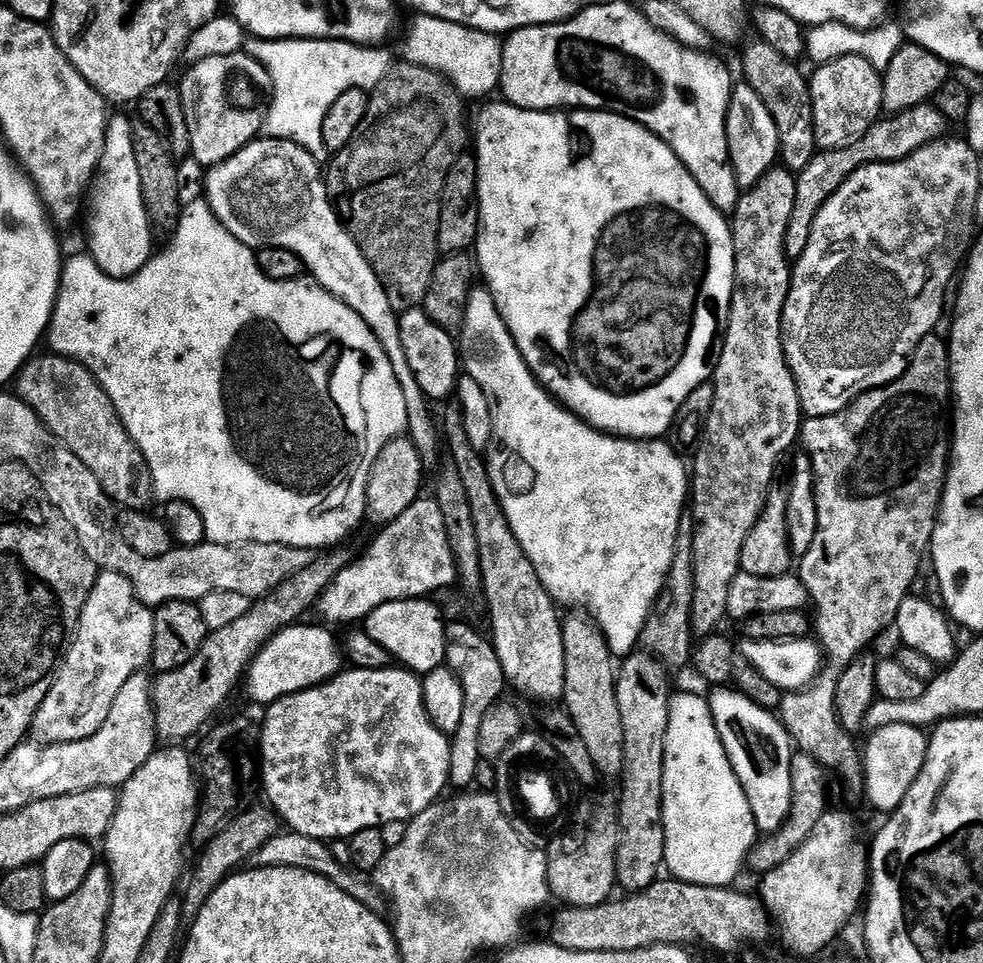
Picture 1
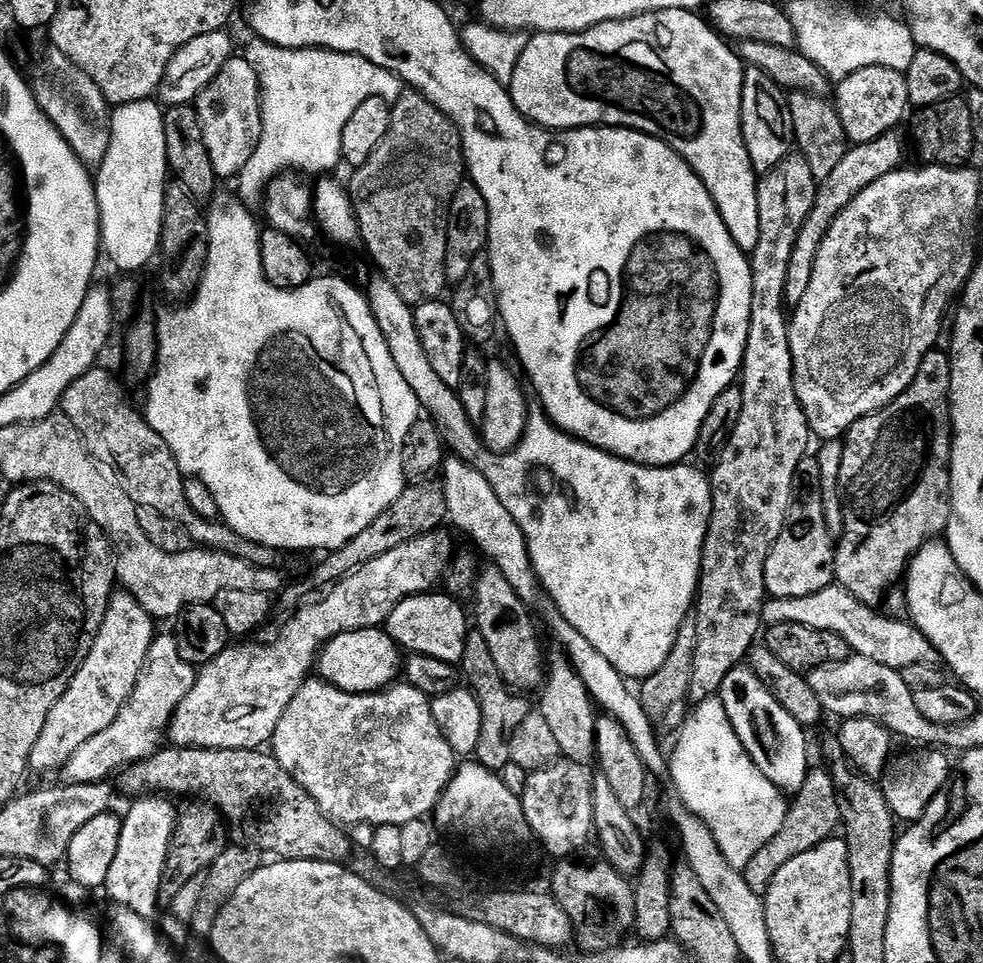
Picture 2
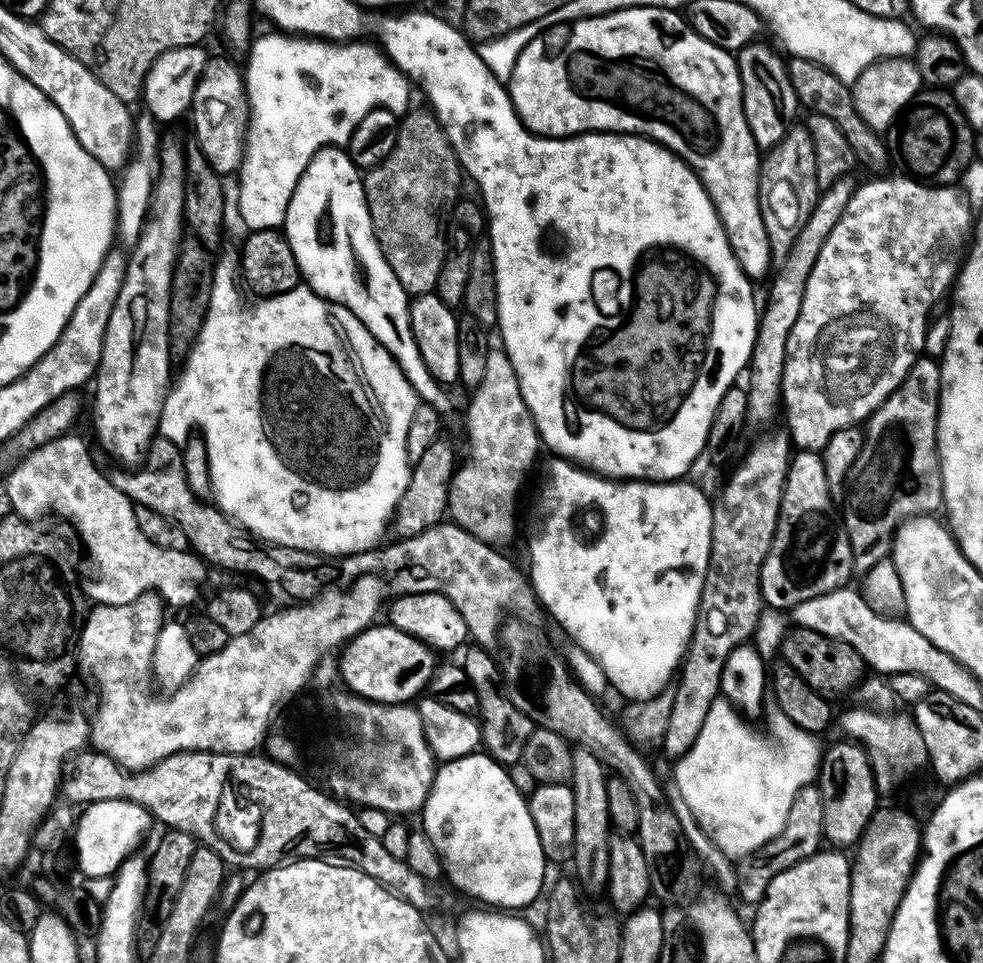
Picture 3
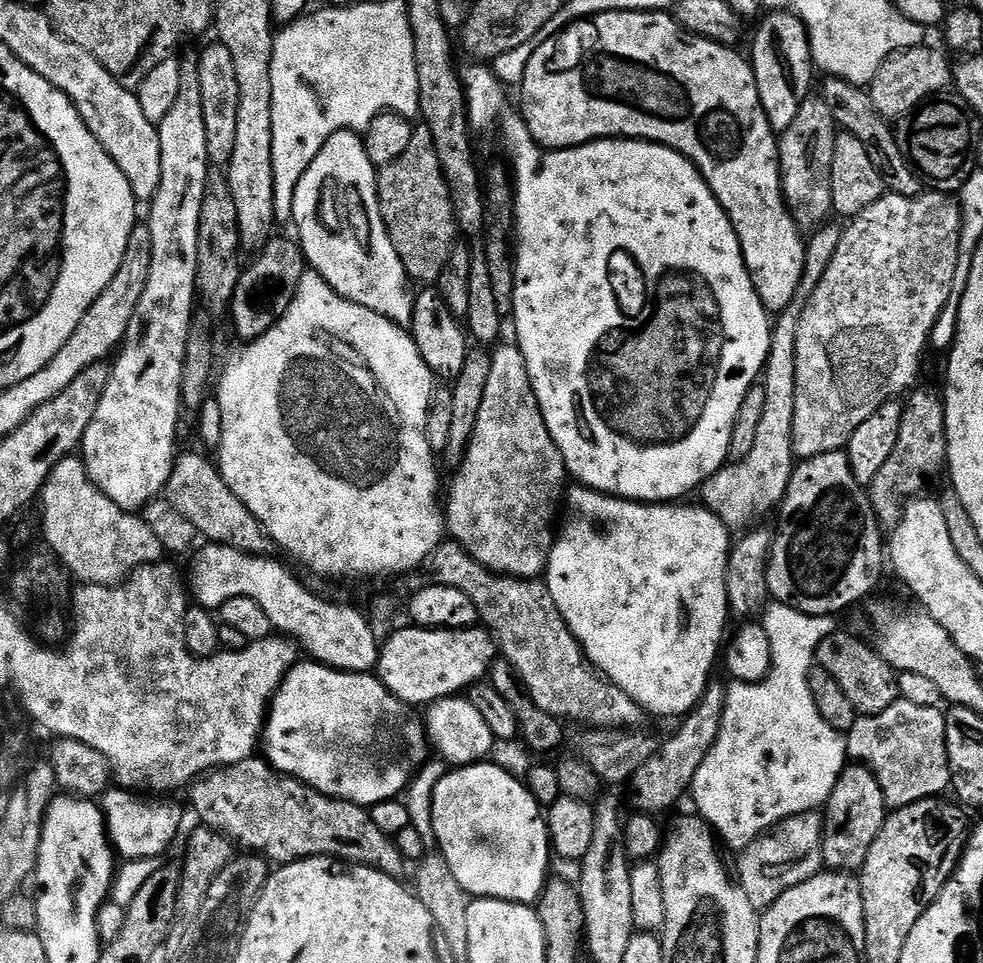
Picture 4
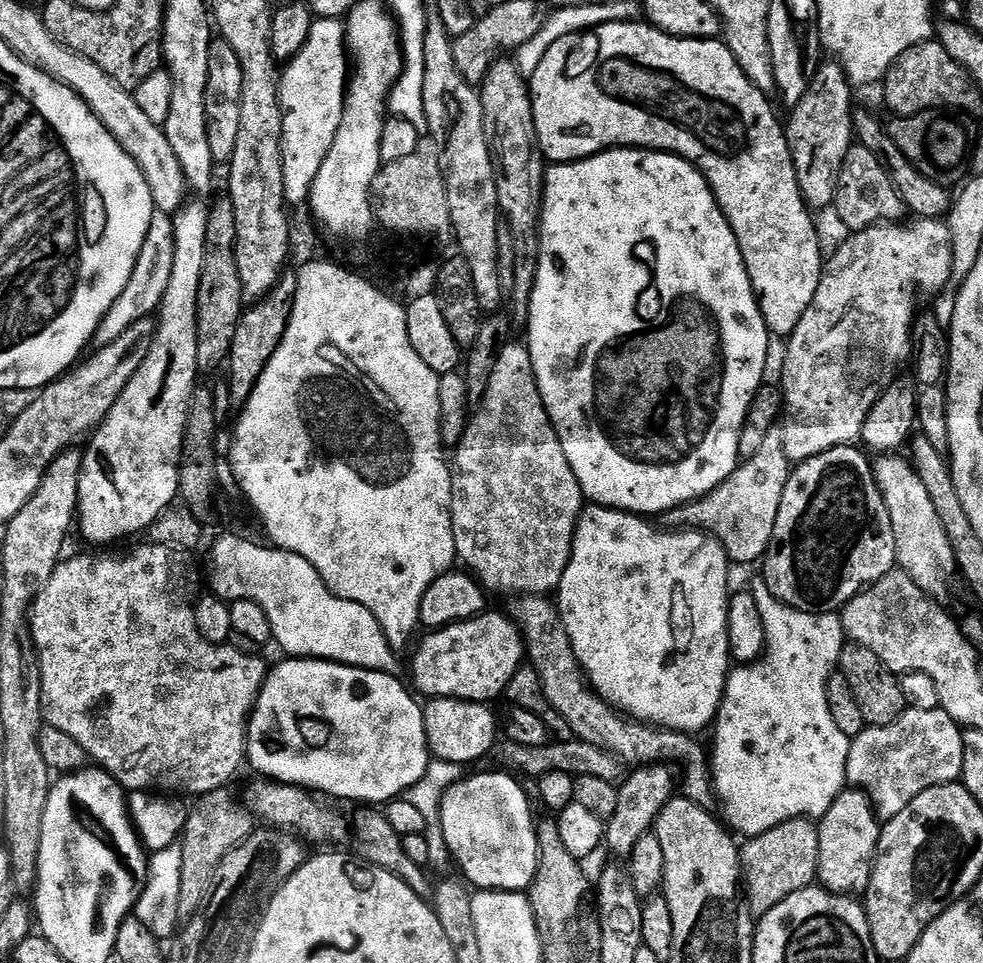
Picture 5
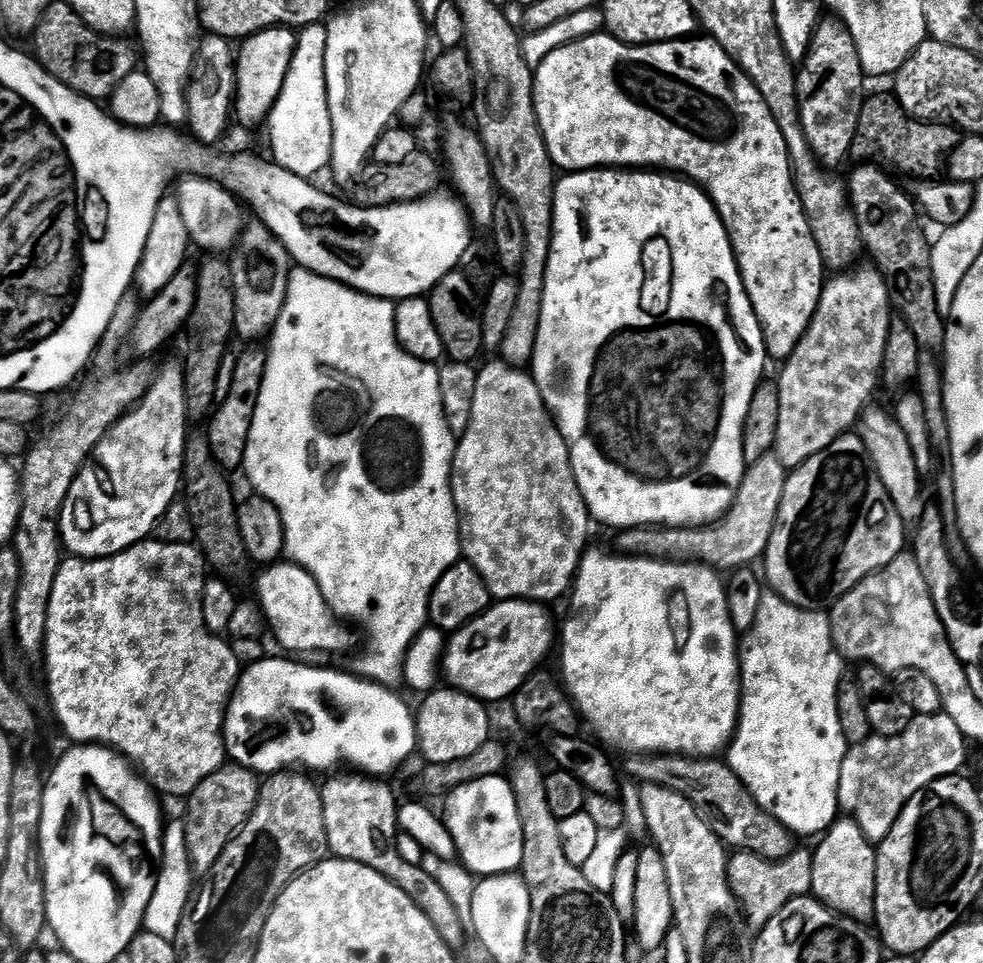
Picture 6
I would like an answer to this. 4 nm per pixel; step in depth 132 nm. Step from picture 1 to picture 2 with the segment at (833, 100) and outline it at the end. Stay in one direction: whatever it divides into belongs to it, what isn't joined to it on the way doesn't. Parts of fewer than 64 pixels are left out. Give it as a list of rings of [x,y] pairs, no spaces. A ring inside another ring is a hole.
[[[882,66],[858,70],[835,85],[834,103],[837,114],[842,118],[849,145],[874,142],[874,138],[882,138],[882,134],[899,129],[904,115],[910,112],[908,77],[903,72],[895,72]]]

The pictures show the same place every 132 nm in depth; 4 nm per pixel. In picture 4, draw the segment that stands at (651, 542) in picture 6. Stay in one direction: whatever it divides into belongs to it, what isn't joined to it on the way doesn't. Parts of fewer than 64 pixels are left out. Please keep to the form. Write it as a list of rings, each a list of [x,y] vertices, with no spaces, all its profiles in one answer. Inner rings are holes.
[[[832,224],[829,228],[820,226],[807,241],[804,250],[804,273],[796,291],[796,297],[790,306],[775,317],[772,324],[772,345],[768,351],[768,361],[764,364],[762,383],[766,392],[766,404],[759,419],[757,438],[750,454],[741,460],[733,459],[719,468],[707,482],[700,485],[698,496],[701,496],[703,507],[713,512],[729,530],[747,529],[755,525],[759,516],[775,509],[781,503],[788,489],[794,467],[792,451],[792,435],[794,434],[794,402],[796,401],[796,335],[798,322],[804,305],[814,294],[818,282],[822,282],[822,274],[830,266],[834,254],[838,250],[838,242],[842,235],[841,225]]]

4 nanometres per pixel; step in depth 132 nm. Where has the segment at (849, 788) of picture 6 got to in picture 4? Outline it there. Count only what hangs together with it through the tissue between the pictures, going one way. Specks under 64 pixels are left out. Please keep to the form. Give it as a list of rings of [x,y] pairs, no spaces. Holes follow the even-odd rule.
[[[898,699],[878,715],[859,715],[847,729],[848,755],[874,774],[889,809],[905,808],[920,800],[940,798],[952,786],[946,750],[944,712]]]

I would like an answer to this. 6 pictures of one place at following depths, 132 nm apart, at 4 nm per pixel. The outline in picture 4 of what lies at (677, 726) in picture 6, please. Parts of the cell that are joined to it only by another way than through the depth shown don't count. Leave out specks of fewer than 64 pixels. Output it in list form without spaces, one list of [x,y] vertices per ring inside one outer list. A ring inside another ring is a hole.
[[[572,487],[566,492],[568,517],[564,520],[564,529],[559,529],[548,555],[546,583],[550,590],[550,598],[554,598],[566,626],[570,626],[574,638],[584,647],[584,655],[596,667],[597,672],[603,672],[613,684],[626,690],[626,694],[630,694],[630,698],[639,708],[644,709],[645,713],[683,718],[705,699],[708,675],[711,674],[712,667],[718,664],[718,657],[722,652],[722,641],[725,639],[724,622],[727,616],[730,616],[728,591],[724,581],[728,569],[730,530],[710,509],[703,506],[691,508],[688,502],[642,504],[638,500],[622,500],[618,496],[608,496],[604,492],[594,491],[593,488]]]

